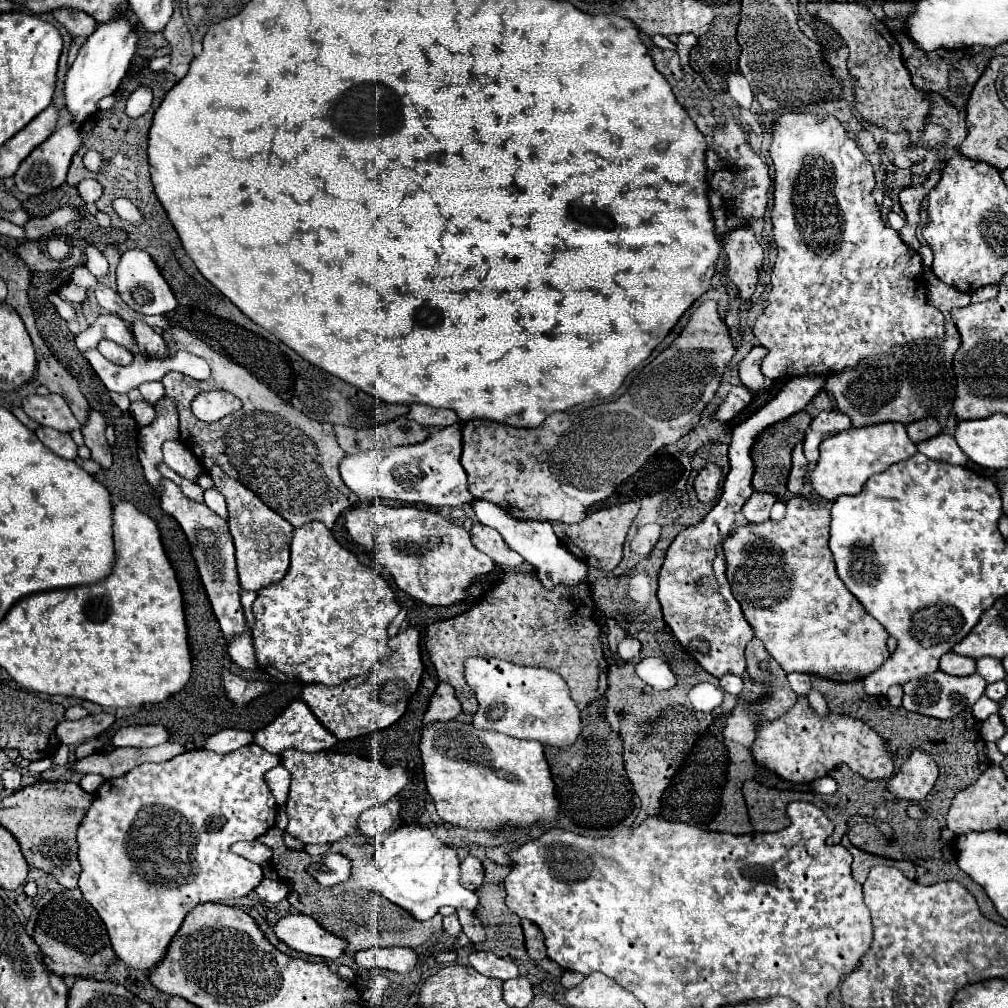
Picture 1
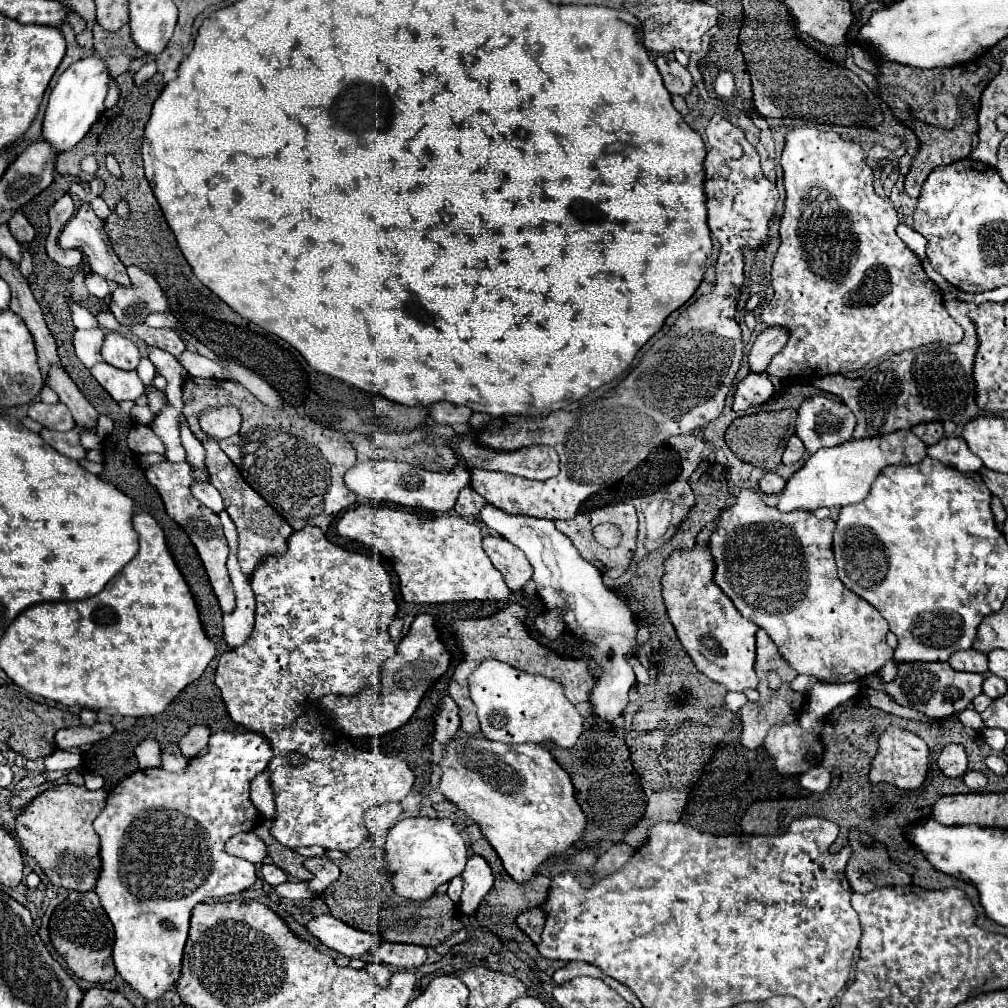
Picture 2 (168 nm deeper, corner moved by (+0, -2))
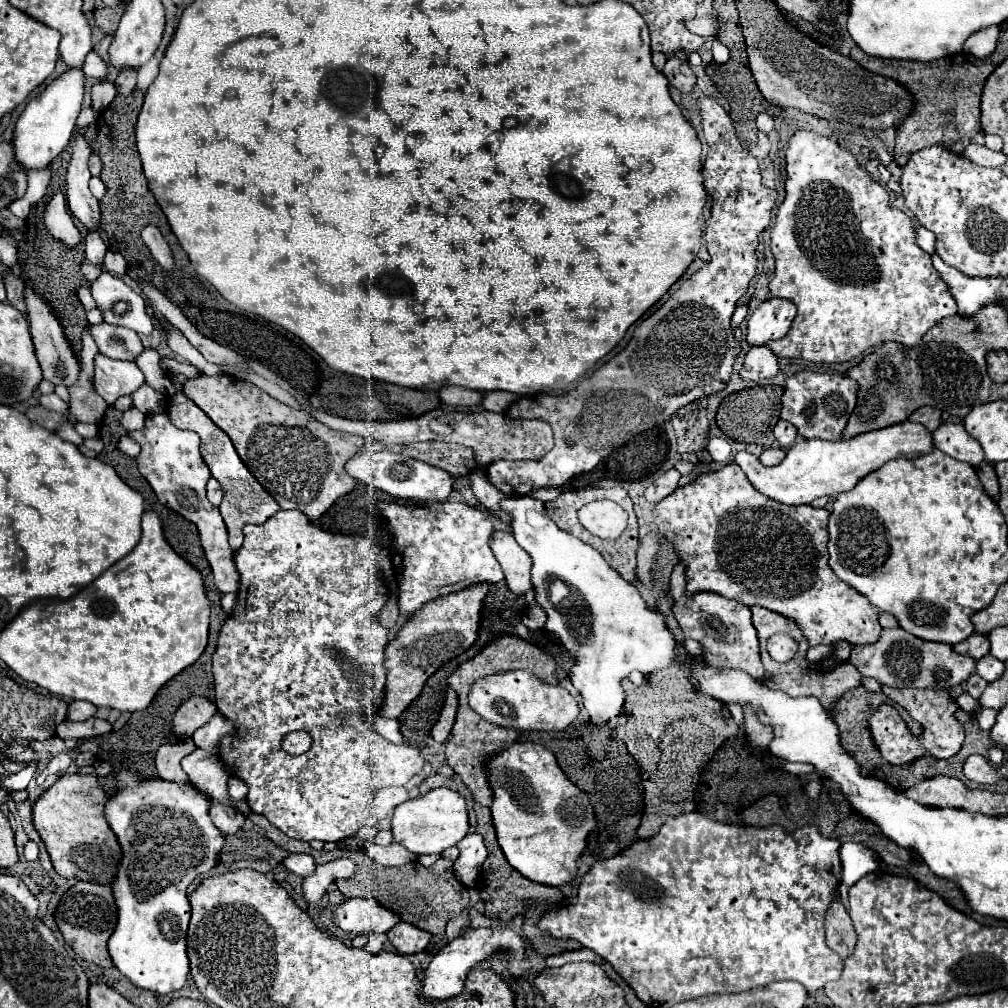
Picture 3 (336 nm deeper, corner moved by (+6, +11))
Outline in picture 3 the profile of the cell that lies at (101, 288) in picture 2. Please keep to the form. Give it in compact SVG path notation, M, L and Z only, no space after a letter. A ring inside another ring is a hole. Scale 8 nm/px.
M87 232L85 236L85 258L91 262L91 264L97 264L101 266L103 264L103 256L107 252L107 246L103 242L103 238L99 236L99 232Z

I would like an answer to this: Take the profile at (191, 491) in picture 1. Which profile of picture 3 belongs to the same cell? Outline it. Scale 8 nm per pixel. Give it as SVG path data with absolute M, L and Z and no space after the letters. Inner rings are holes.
M211 478L211 480L207 482L207 498L209 498L209 502L215 504L215 506L221 504L221 488L219 488L219 482L217 482L215 478Z

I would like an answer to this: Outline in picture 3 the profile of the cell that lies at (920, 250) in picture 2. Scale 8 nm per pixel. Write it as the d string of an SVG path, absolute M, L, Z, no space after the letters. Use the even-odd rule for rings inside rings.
M917 226L917 244L921 248L925 248L925 252L929 254L935 254L935 234L923 226Z

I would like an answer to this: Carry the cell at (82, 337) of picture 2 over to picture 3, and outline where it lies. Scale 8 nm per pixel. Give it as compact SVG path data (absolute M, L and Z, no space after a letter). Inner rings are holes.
M89 330L83 332L83 340L81 340L83 348L81 348L81 372L79 378L73 386L69 386L69 414L75 418L75 422L93 422L97 424L105 410L107 404L105 400L101 400L101 396L97 396L95 388L93 388L93 360L97 356L97 346L93 336L89 334Z

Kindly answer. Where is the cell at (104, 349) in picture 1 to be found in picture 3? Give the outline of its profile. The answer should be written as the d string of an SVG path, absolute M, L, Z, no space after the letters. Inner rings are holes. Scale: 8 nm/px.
M97 324L91 326L93 340L99 348L99 352L107 358L117 358L117 360L135 360L143 352L141 338L137 332L123 328L123 326L113 326L113 324Z

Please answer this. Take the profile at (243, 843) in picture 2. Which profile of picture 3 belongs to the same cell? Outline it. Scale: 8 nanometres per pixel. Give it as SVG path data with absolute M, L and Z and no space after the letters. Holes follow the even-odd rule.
M211 800L211 812L209 812L213 824L223 832L223 834L235 834L243 822L245 822L245 816L239 814L237 810L221 804L219 800Z

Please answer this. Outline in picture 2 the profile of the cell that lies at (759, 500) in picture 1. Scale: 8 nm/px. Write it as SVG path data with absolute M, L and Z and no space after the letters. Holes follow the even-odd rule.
M765 473L759 481L759 493L763 495L779 495L785 489L785 481L777 473Z

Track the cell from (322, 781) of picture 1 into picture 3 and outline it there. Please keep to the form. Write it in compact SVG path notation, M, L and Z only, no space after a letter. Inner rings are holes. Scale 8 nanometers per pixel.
M279 510L275 516L271 516L265 524L245 524L243 528L245 540L241 548L235 552L237 554L237 570L241 574L241 586L237 594L237 604L231 616L225 620L219 640L217 640L217 650L213 654L213 676L215 676L215 704L221 714L225 714L227 720L233 722L237 728L237 736L227 736L221 740L221 756L219 760L231 768L231 774L241 778L247 786L247 804L251 812L265 816L273 826L277 826L281 832L285 832L291 838L297 840L323 840L323 842L339 842L349 836L355 836L363 826L377 826L391 829L391 820L395 806L401 802L409 800L409 792L405 784L423 768L425 762L421 760L419 748L411 746L395 746L387 742L383 736L377 734L373 722L383 706L383 694L385 694L385 678L387 670L383 666L385 660L385 646L389 642L387 630L379 624L377 612L385 604L389 596L389 588L385 586L385 580L377 574L377 566L371 560L371 552L375 552L375 544L365 538L365 536L347 536L347 534L331 534L325 532L309 522L309 518L299 512L299 510ZM293 730L305 730L311 738L313 744L305 754L291 756L281 748L281 742L287 732Z

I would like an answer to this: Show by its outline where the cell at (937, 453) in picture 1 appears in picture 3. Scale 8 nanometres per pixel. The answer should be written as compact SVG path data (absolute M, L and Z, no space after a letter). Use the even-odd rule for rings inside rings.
M943 422L933 432L933 438L935 438L935 448L939 448L941 452L949 454L955 460L967 462L971 466L977 466L985 460L981 444L963 428L963 424Z

